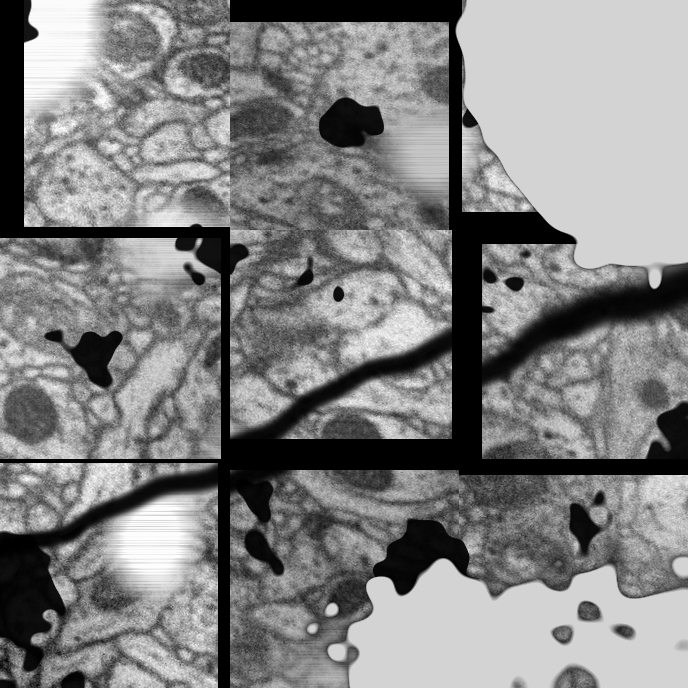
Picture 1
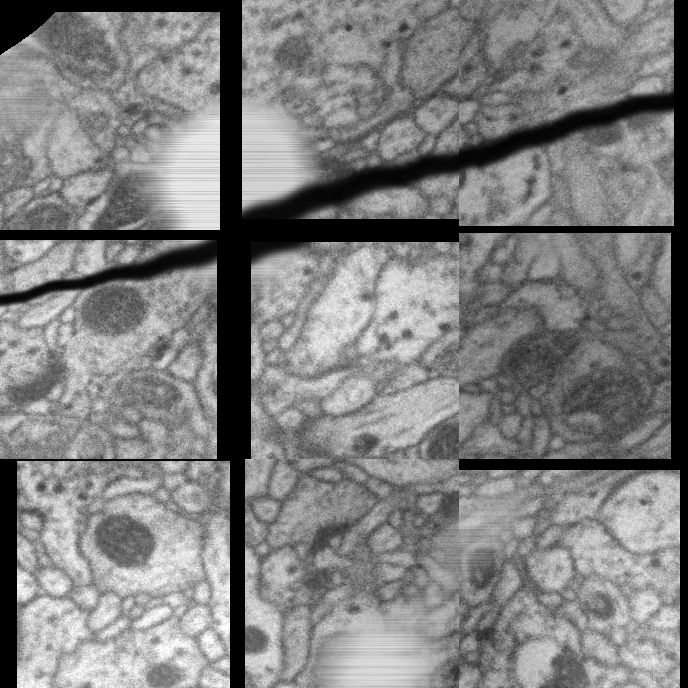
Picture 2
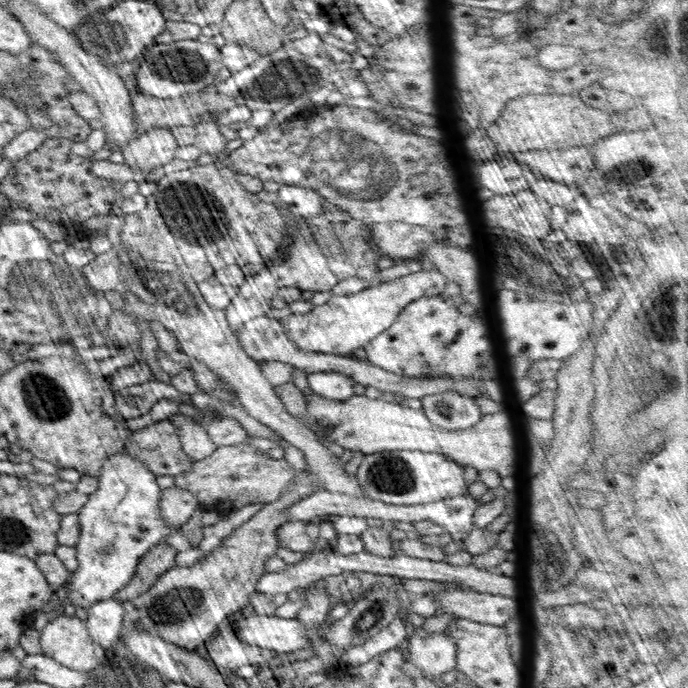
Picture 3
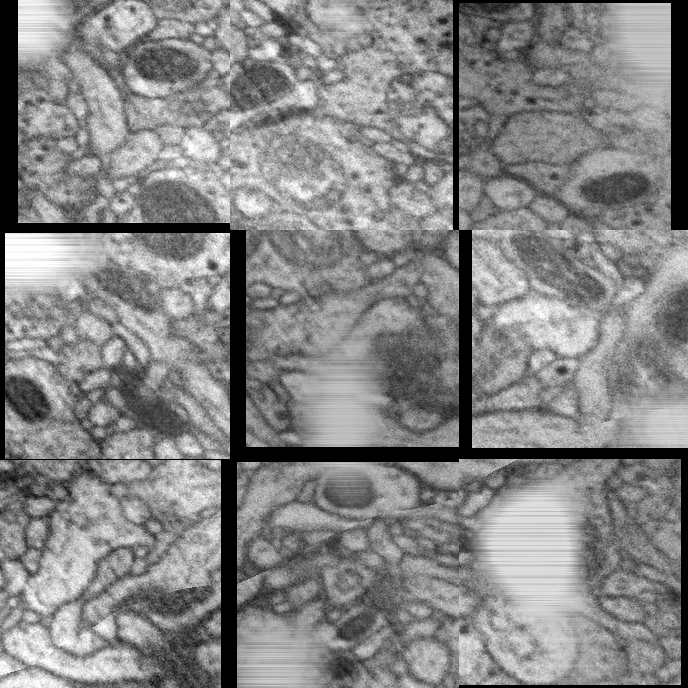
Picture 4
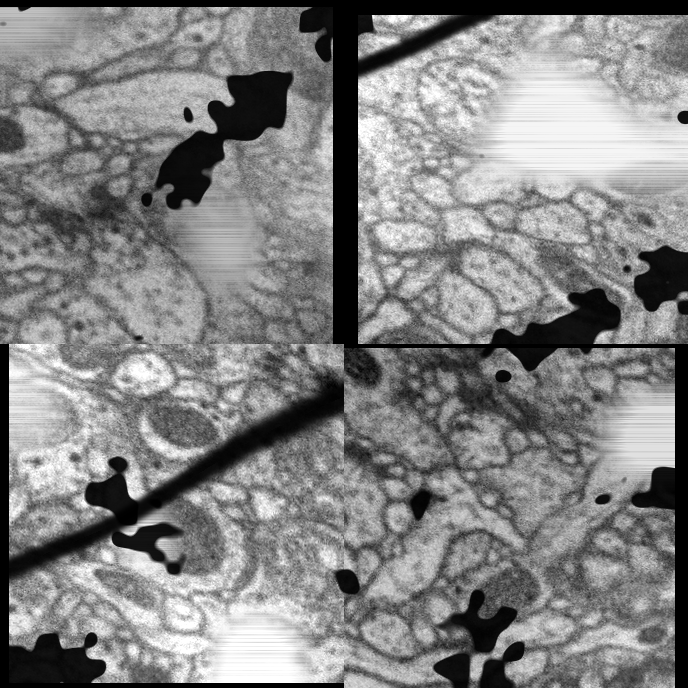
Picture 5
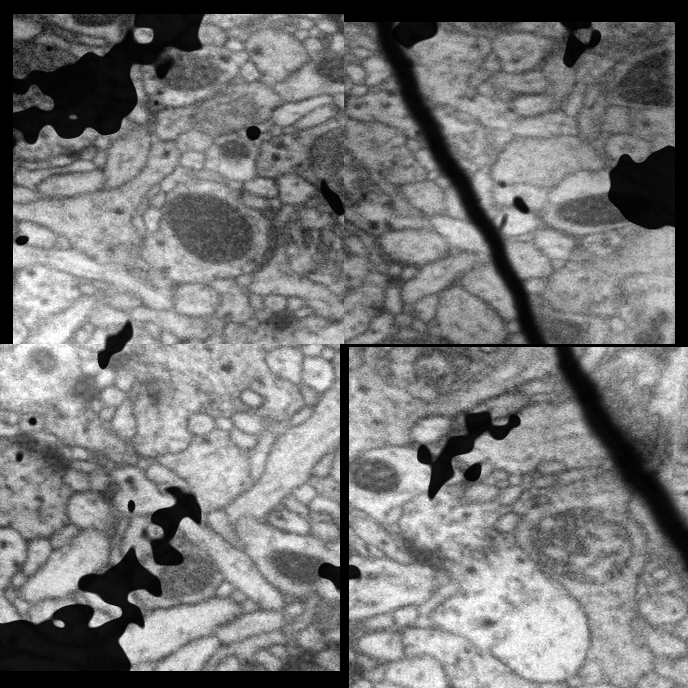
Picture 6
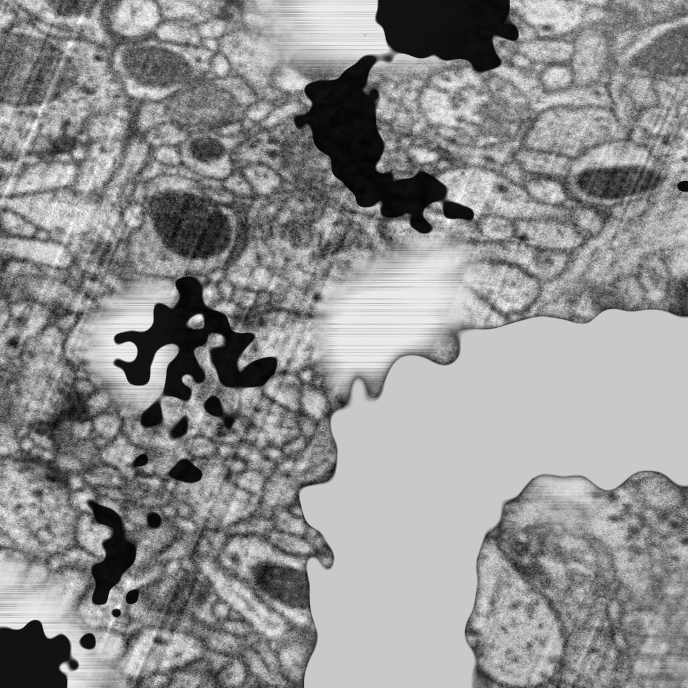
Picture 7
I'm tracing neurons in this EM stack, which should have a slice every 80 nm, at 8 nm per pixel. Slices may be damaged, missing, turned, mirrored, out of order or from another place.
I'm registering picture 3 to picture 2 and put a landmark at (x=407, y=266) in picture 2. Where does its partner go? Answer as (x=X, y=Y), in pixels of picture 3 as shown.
(x=449, y=305)

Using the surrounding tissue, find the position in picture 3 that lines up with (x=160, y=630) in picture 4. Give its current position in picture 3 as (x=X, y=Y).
(x=169, y=640)

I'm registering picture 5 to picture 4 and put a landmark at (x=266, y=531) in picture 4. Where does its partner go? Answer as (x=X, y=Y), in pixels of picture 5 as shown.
(x=605, y=519)

